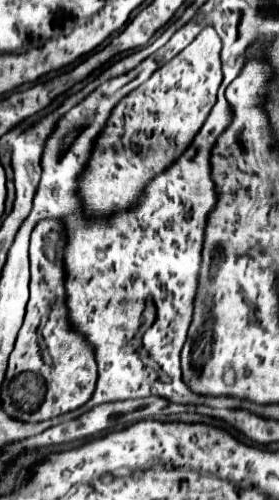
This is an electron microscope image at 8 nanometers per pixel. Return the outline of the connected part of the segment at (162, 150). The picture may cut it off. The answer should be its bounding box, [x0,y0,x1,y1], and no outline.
[81,27,221,215]

